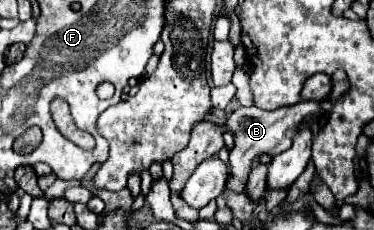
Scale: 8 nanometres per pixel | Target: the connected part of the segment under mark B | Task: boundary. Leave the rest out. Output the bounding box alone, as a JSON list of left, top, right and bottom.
[227,101,321,187]

